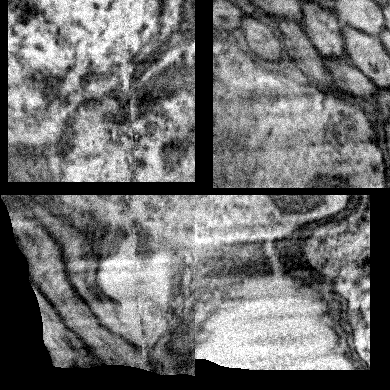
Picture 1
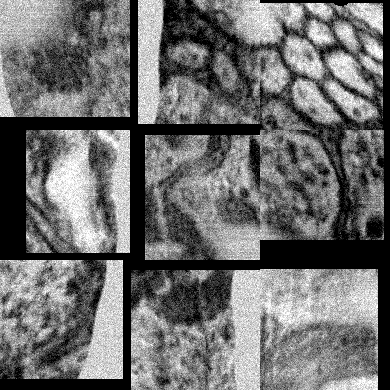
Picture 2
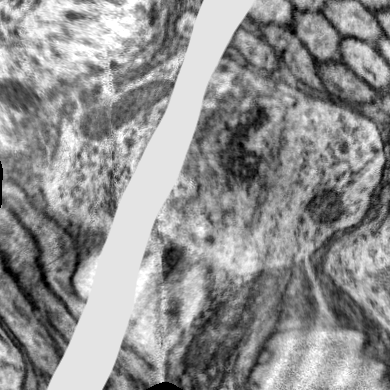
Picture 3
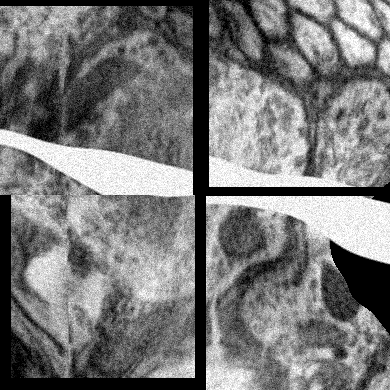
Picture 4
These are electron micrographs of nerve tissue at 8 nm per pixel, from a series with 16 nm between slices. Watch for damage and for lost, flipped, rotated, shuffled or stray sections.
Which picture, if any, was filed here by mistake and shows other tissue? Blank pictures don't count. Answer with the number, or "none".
none

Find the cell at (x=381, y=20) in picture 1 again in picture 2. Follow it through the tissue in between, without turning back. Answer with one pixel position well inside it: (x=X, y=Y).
(x=303, y=57)

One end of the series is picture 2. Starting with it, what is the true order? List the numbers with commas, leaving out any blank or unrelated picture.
2, 3, 4, 1

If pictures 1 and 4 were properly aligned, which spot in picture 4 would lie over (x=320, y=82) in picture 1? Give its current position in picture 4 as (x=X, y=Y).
(x=262, y=67)

